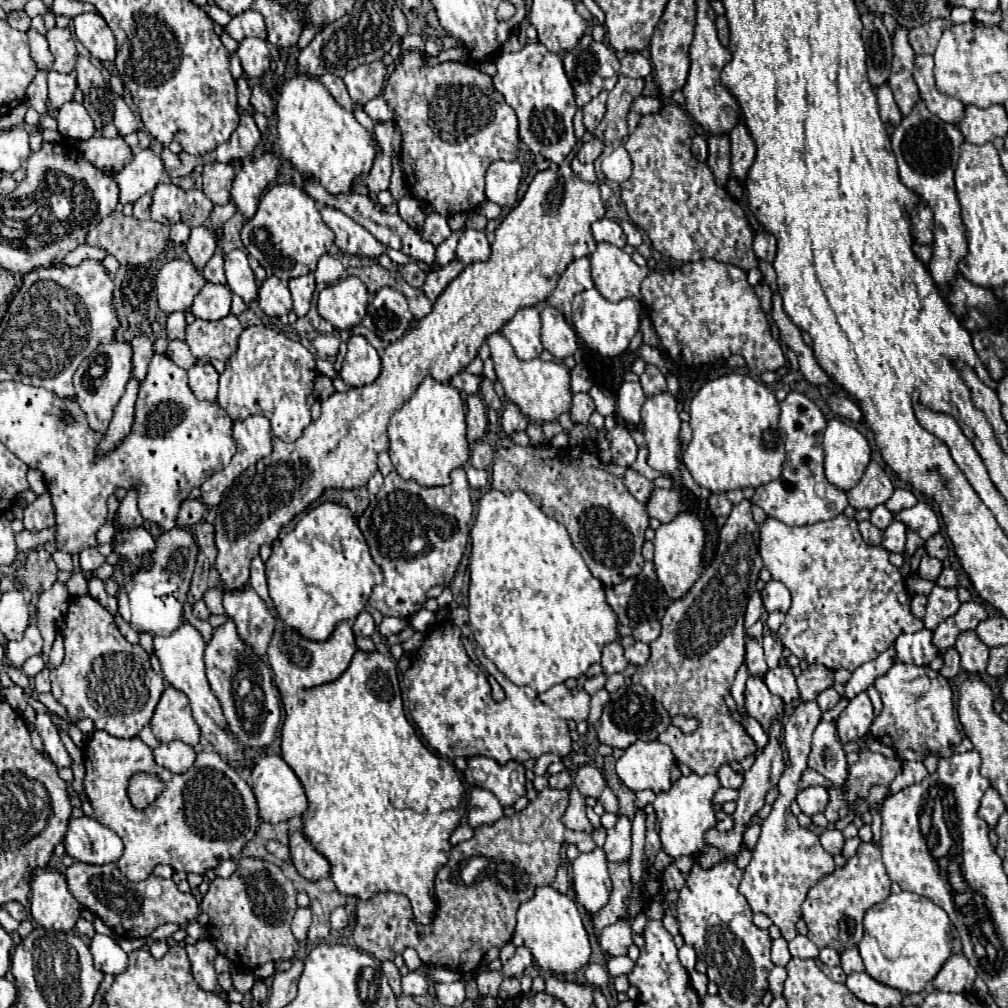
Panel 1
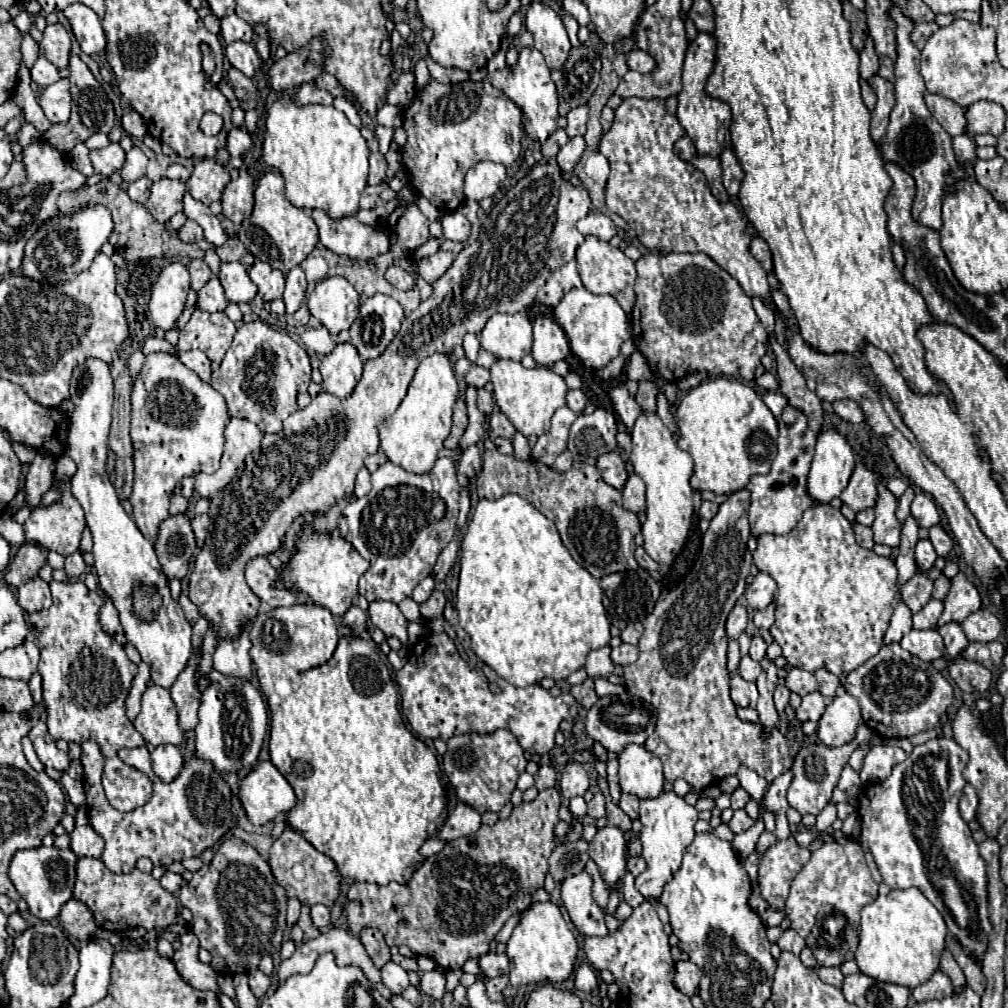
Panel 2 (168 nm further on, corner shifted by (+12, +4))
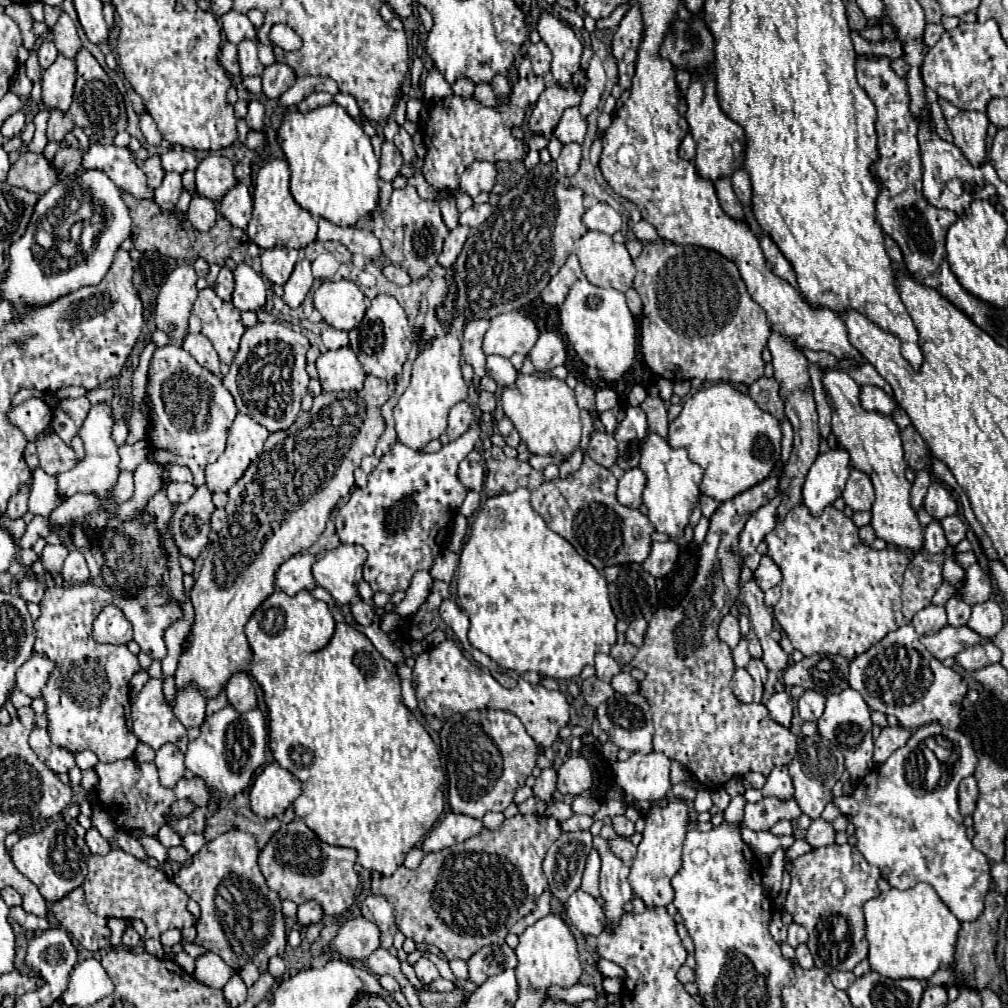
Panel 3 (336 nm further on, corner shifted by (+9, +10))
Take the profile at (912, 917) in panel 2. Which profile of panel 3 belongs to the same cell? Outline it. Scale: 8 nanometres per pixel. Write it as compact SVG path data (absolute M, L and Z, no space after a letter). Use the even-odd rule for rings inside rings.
M918 883L908 891L888 889L864 903L864 915L872 971L890 979L926 981L938 969L952 965L960 921L942 903L932 885Z

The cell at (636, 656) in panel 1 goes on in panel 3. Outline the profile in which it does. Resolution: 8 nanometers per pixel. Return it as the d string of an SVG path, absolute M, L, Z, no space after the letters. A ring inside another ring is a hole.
M616 643L616 645L612 647L612 651L610 651L610 655L612 655L620 665L630 663L636 653L638 653L638 647L634 647L632 643L624 643L624 645L618 645L618 643Z

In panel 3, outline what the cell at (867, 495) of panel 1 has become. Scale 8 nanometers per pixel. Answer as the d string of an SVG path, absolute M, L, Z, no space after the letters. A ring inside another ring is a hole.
M852 469L842 499L852 511L870 511L874 501L874 487L870 477L858 469Z

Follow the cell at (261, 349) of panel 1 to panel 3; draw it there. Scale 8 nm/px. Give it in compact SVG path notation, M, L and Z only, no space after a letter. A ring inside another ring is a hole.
M256 323L246 329L240 343L240 353L230 365L230 373L224 377L224 385L232 393L238 411L264 425L270 433L292 427L310 381L306 373L308 349L308 339L282 323Z

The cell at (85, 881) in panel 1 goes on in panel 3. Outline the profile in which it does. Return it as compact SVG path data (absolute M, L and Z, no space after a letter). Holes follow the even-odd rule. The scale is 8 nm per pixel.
M114 847L108 855L88 859L88 875L82 883L88 907L100 917L140 919L146 925L145 939L159 939L166 929L192 927L196 917L186 909L188 895L166 877L162 869L152 869L130 853Z

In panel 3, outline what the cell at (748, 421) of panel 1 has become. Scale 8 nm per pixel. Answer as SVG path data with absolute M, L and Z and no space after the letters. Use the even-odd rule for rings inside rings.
M716 383L700 389L682 405L682 413L670 423L668 445L674 449L684 447L688 457L696 461L704 469L704 479L700 483L700 491L720 503L744 493L746 489L762 483L780 459L780 425L778 421L762 411L746 393L740 393L730 383Z

